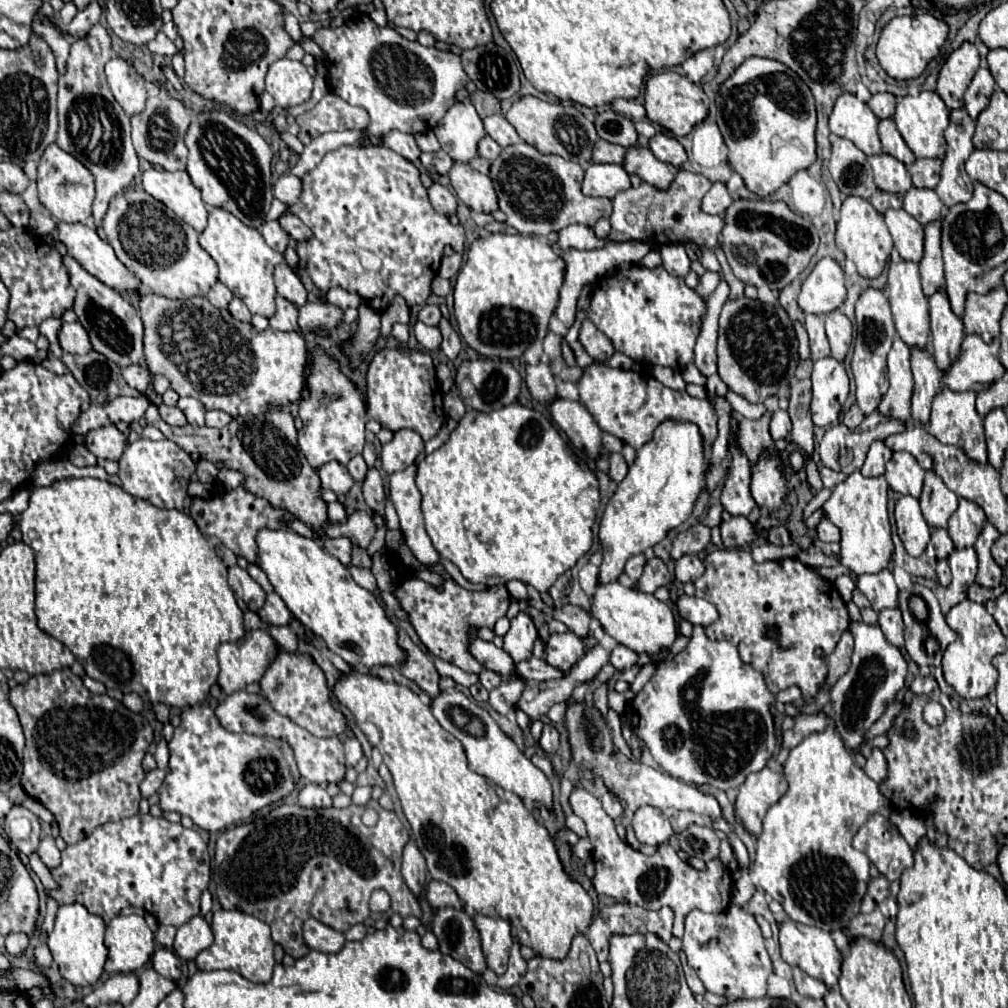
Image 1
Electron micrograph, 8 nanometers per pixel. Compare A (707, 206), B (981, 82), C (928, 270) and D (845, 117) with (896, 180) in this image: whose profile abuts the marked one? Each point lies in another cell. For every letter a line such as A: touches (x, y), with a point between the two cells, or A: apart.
A: apart
B: apart
C: apart
D: touches (875, 154)

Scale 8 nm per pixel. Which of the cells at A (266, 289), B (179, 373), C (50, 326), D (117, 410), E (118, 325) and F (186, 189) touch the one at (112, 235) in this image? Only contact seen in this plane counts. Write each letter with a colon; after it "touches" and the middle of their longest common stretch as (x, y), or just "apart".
A: touches (209, 255)
B: touches (170, 297)
C: apart
D: apart
E: apart
F: touches (171, 211)

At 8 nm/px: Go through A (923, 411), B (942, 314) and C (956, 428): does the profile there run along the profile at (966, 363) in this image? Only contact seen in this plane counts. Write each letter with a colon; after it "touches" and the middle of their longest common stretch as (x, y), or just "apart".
A: touches (942, 381)
B: touches (958, 355)
C: touches (961, 391)

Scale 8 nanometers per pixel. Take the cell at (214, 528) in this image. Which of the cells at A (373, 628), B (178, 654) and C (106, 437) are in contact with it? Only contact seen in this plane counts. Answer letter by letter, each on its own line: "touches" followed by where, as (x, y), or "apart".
A: touches (257, 534)
B: touches (196, 524)
C: apart

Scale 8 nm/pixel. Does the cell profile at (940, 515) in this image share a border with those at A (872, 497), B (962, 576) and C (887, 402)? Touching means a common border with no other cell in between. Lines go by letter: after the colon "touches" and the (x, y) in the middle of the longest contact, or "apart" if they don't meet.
A: apart
B: apart
C: apart

